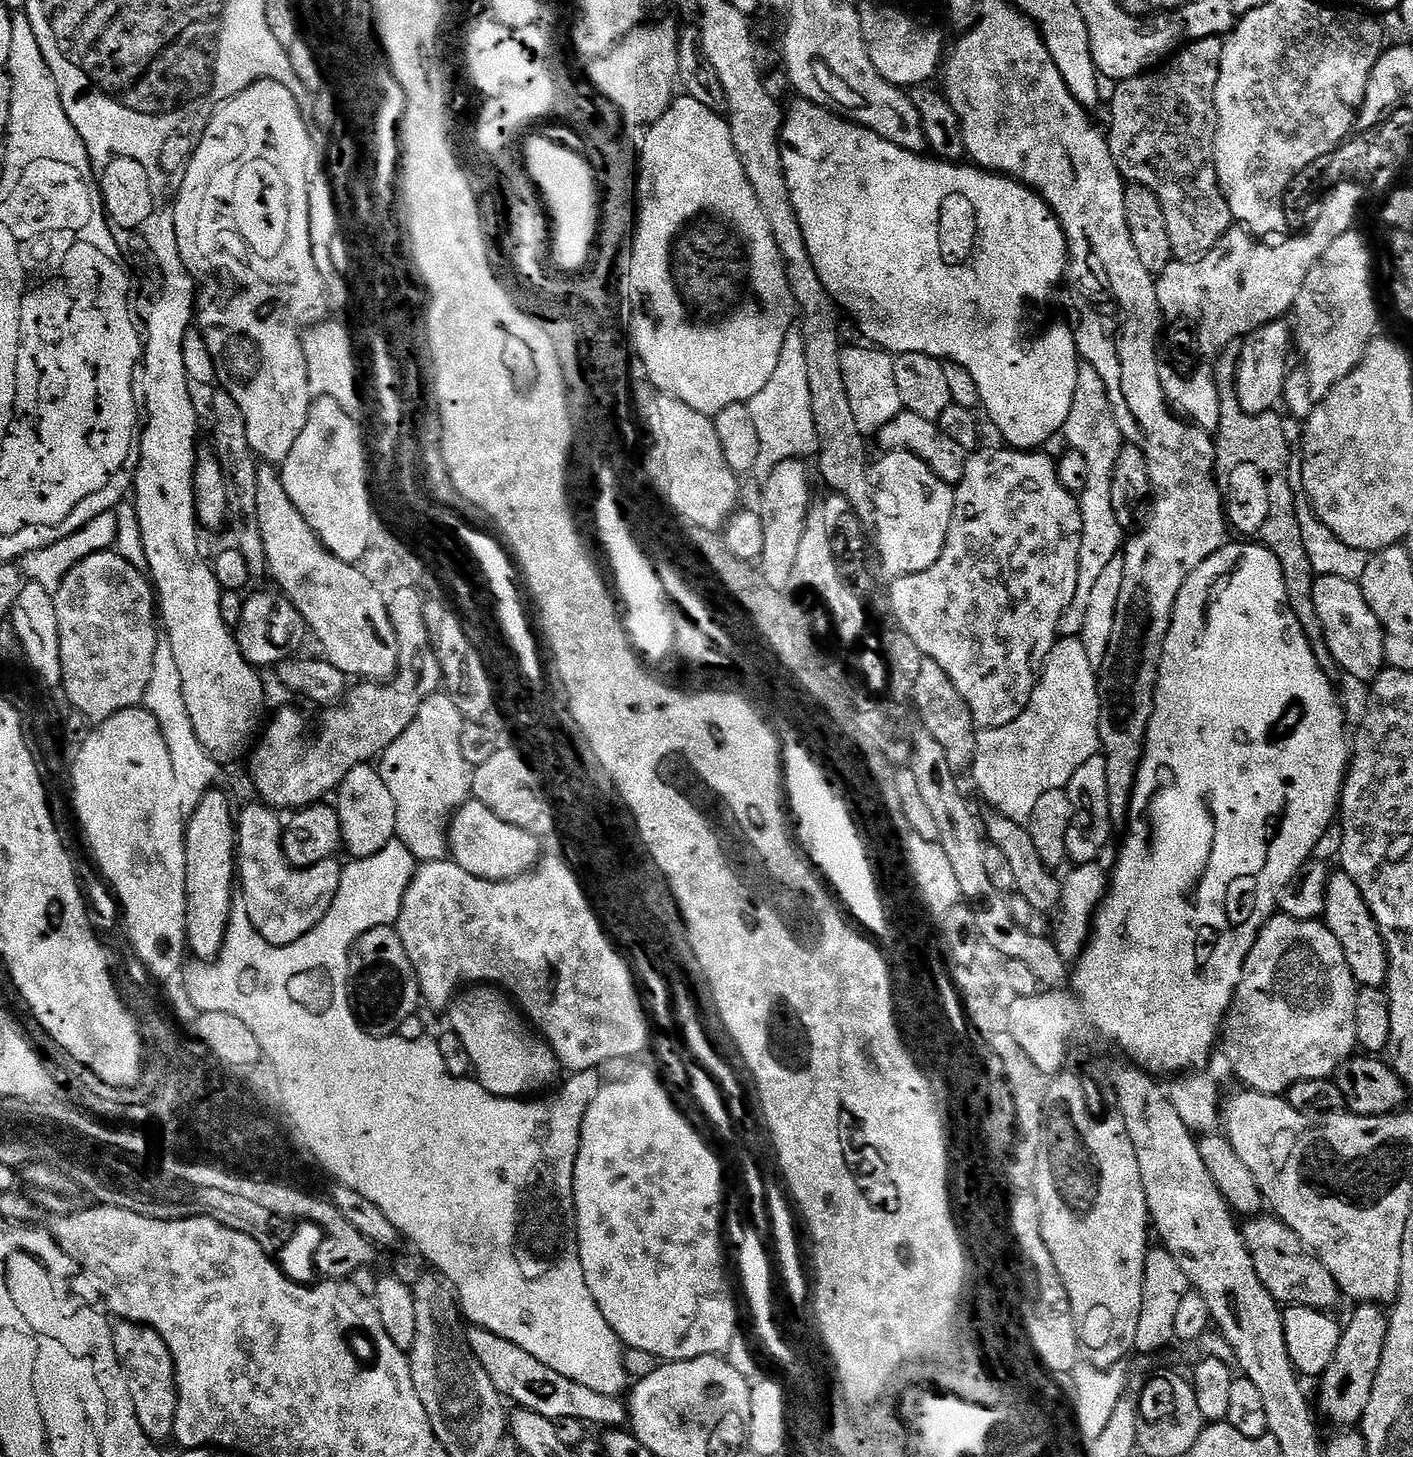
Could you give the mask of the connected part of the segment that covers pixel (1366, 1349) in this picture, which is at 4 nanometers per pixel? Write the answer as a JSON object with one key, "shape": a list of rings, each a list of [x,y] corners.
{"shape":[[[1361,1303],[1360,1308],[1341,1331],[1338,1350],[1334,1350],[1334,1362],[1319,1377],[1320,1408],[1324,1416],[1336,1426],[1356,1426],[1363,1421],[1366,1406],[1370,1406],[1370,1390],[1374,1390],[1374,1378],[1382,1362],[1382,1346],[1388,1333],[1388,1316],[1383,1307]]]}

